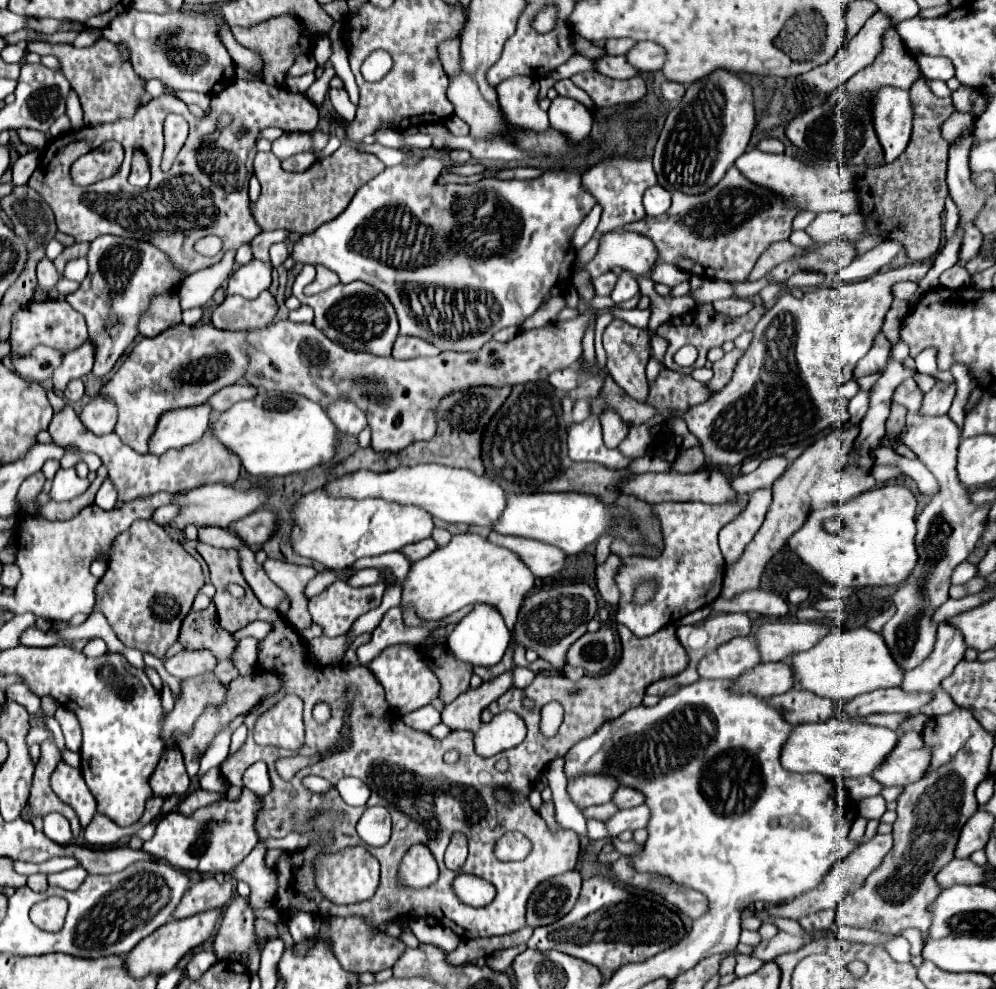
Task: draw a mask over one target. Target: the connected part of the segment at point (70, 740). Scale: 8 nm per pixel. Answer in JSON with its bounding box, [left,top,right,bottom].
[56,708,82,752]

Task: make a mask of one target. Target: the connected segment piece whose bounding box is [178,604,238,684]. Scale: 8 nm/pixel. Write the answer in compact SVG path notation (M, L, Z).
M210 604L202 612L192 610L182 622L178 640L184 644L186 650L200 650L200 648L212 650L214 656L218 656L218 672L214 672L214 676L222 684L228 684L238 676L238 670L232 664L236 642L232 640L232 634L220 628L214 604Z

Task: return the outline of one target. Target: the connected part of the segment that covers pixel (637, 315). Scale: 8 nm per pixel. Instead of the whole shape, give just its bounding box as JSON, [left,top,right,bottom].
[612,308,650,328]

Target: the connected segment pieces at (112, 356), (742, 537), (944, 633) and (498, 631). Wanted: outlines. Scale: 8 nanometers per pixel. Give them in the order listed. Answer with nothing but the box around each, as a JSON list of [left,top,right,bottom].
[[66,234,186,376],[720,488,772,564],[902,624,966,692],[448,604,510,666]]

